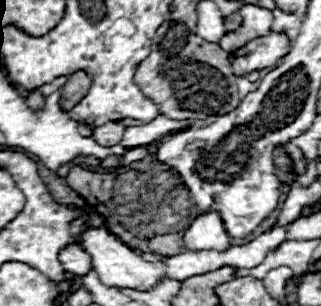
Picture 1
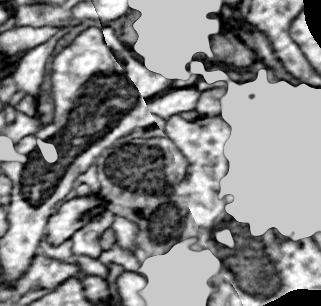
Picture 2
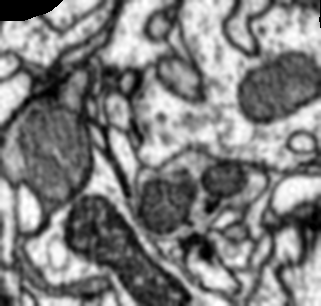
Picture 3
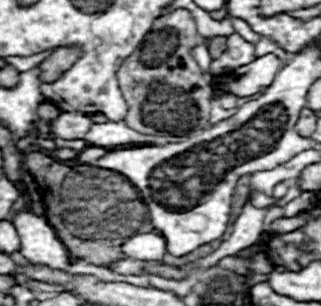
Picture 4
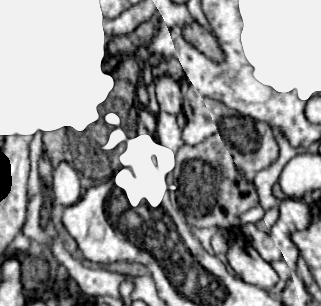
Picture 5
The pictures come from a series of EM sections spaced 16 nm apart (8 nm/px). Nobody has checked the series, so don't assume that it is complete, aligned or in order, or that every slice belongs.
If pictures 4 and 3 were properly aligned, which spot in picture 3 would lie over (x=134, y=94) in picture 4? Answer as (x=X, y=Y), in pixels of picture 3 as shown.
(x=172, y=173)

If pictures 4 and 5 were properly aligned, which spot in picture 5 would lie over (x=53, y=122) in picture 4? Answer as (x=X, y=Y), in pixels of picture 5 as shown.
(x=168, y=78)

